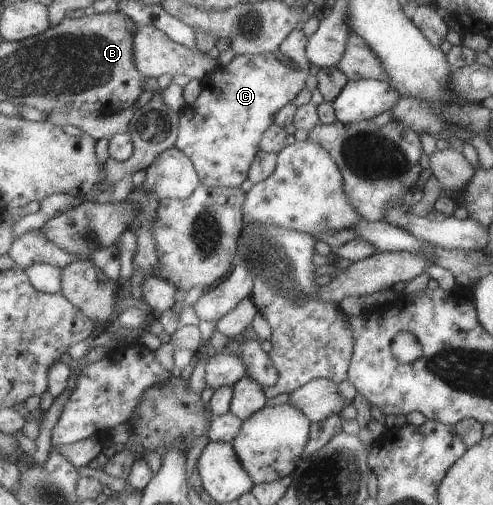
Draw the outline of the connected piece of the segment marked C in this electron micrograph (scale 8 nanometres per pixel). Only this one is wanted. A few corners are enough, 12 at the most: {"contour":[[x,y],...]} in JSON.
{"contour":[[307,38],[199,80],[175,146],[201,186],[239,188],[305,87]]}

